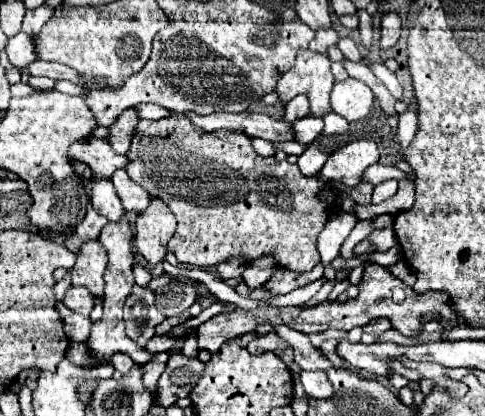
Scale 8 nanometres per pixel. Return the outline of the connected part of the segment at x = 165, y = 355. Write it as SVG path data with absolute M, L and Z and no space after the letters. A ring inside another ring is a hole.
M161 352L161 354L153 354L153 358L143 364L143 384L153 392L157 388L157 380L163 374L167 360L169 360L169 352Z

